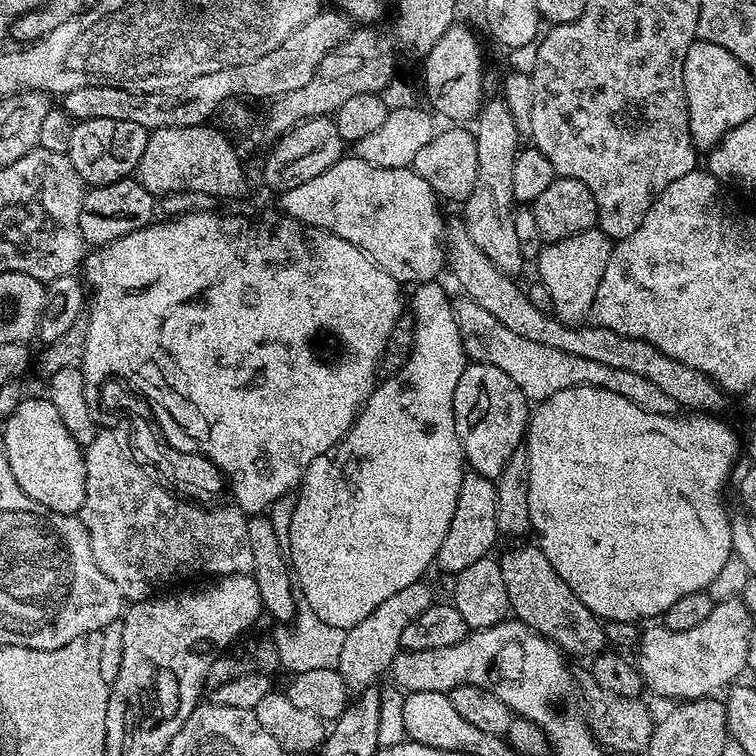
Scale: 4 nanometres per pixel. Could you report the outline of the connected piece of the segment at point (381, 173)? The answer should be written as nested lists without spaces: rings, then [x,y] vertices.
[[[355,154],[341,156],[330,170],[322,170],[318,178],[294,186],[294,190],[279,193],[279,211],[292,216],[300,224],[309,224],[332,232],[338,238],[346,238],[358,250],[362,250],[386,274],[397,280],[402,286],[415,286],[432,282],[446,268],[446,249],[444,247],[445,217],[440,217],[440,204],[436,191],[418,173],[406,168],[383,168],[370,166],[370,162],[360,160]]]

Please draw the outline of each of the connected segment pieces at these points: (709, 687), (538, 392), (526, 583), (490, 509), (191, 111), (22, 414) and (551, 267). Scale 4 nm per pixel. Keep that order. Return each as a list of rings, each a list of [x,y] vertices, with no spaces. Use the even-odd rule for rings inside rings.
[[[729,598],[713,603],[710,618],[706,622],[694,626],[694,630],[675,632],[663,626],[657,626],[643,633],[638,645],[640,660],[638,667],[644,676],[645,685],[652,688],[660,696],[669,696],[672,702],[699,700],[711,697],[721,688],[727,689],[733,682],[739,681],[748,668],[748,647],[750,646],[750,630],[754,627],[754,617],[745,606],[743,599]]]
[[[460,298],[454,304],[458,330],[462,334],[462,346],[465,357],[478,364],[498,366],[514,378],[518,390],[529,402],[539,402],[558,394],[558,390],[571,388],[601,388],[614,394],[622,394],[622,398],[630,398],[634,406],[642,406],[642,410],[650,410],[650,414],[671,416],[678,405],[670,394],[654,386],[650,378],[642,378],[642,374],[634,374],[634,370],[624,370],[618,366],[606,366],[603,362],[594,362],[594,358],[578,358],[574,354],[566,354],[562,350],[554,350],[554,346],[541,346],[539,342],[530,342],[530,338],[521,338],[514,334],[494,314],[486,314],[478,306],[478,302]]]
[[[528,542],[519,543],[522,545],[508,549],[503,555],[500,554],[498,558],[502,578],[505,579],[506,583],[509,609],[515,619],[522,621],[528,628],[534,629],[535,632],[555,642],[561,651],[569,657],[580,656],[586,660],[600,655],[608,646],[603,621],[590,611],[589,607],[574,594],[574,590],[567,586],[566,582],[562,581],[562,576],[550,565],[550,560],[546,558],[539,545],[524,543]]]
[[[468,470],[462,478],[462,486],[458,490],[458,506],[454,506],[454,518],[450,518],[450,530],[446,530],[446,538],[442,538],[442,546],[438,550],[435,563],[449,574],[466,570],[478,558],[489,555],[498,541],[496,531],[496,515],[498,514],[498,494],[496,482],[482,474]]]
[[[321,10],[310,22],[298,26],[278,50],[270,50],[270,54],[262,54],[262,58],[254,58],[254,62],[246,62],[238,66],[226,66],[226,70],[214,70],[214,74],[198,74],[198,78],[190,78],[190,82],[182,82],[178,86],[170,86],[170,90],[154,90],[153,92],[131,92],[122,90],[118,86],[82,86],[78,90],[63,93],[62,107],[76,121],[93,120],[94,118],[114,118],[118,122],[138,122],[138,126],[149,130],[157,128],[185,128],[208,124],[211,116],[215,114],[216,107],[224,104],[234,96],[268,96],[275,98],[286,94],[290,90],[298,90],[310,82],[310,78],[318,70],[322,58],[334,50],[347,36],[354,31],[353,21],[349,20],[339,10]]]
[[[25,398],[21,400],[18,410],[6,417],[3,424],[2,447],[6,450],[6,458],[18,486],[22,486],[22,490],[26,490],[34,502],[50,510],[67,516],[79,513],[86,498],[84,448],[70,438],[70,430],[62,426],[58,410],[54,410],[47,398]]]
[[[599,227],[582,230],[570,238],[553,240],[540,249],[539,283],[550,290],[552,312],[561,324],[579,326],[593,315],[594,298],[598,294],[598,285],[602,283],[602,274],[606,274],[606,262],[610,262],[613,240]]]

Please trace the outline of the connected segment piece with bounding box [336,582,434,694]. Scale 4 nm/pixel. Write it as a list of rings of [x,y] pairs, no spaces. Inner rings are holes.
[[[417,582],[406,586],[406,590],[398,590],[391,598],[386,598],[362,622],[358,622],[353,628],[347,629],[342,642],[342,655],[338,658],[336,671],[346,682],[346,686],[353,693],[359,694],[365,688],[373,687],[380,675],[387,673],[392,667],[394,658],[402,651],[402,630],[406,630],[406,622],[414,622],[422,610],[426,610],[434,603],[432,588],[425,582]]]

